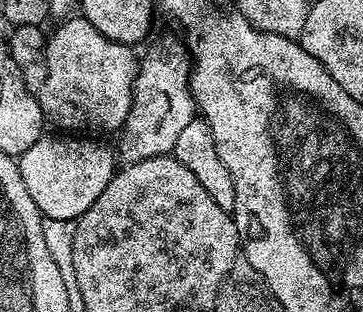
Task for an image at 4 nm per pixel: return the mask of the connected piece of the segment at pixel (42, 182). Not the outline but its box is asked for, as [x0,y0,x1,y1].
[17,136,115,220]

